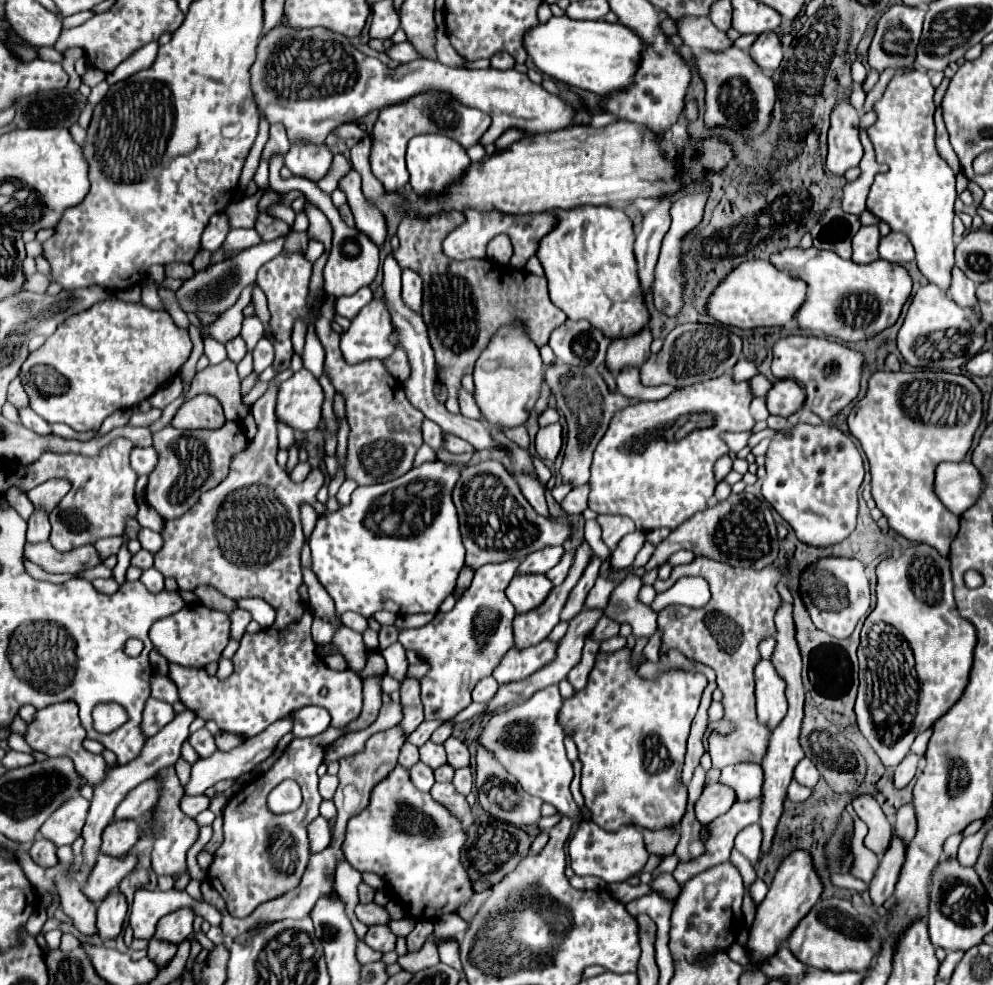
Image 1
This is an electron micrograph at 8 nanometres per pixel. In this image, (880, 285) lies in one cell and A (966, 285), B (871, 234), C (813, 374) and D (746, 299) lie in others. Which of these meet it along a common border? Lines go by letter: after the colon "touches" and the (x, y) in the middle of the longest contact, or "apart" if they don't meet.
A: apart
B: touches (864, 263)
C: touches (826, 336)
D: touches (795, 277)

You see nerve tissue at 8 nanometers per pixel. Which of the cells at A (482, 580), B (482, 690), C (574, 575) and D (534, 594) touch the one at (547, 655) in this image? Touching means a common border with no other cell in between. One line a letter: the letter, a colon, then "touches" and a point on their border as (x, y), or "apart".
A: touches (501, 658)
B: touches (495, 679)
C: touches (530, 645)
D: apart

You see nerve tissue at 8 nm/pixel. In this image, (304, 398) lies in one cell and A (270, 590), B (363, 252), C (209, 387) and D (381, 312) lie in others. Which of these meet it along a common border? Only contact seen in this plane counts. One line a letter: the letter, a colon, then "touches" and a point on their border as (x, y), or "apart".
A: touches (275, 405)
B: apart
C: apart
D: apart

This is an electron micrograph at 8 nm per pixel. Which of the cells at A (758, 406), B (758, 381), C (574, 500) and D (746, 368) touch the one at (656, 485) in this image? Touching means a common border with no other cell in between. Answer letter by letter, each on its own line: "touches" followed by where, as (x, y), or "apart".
A: touches (749, 411)
B: touches (749, 390)
C: touches (589, 494)
D: touches (737, 381)

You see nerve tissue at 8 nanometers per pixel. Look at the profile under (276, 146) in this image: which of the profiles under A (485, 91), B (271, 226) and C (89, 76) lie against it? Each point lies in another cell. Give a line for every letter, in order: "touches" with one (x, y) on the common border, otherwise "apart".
A: touches (285, 129)
B: apart
C: apart

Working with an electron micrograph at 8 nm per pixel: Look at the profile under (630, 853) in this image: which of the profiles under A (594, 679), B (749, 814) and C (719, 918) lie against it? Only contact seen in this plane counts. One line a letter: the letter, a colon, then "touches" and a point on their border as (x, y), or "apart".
A: touches (614, 830)
B: apart
C: apart

